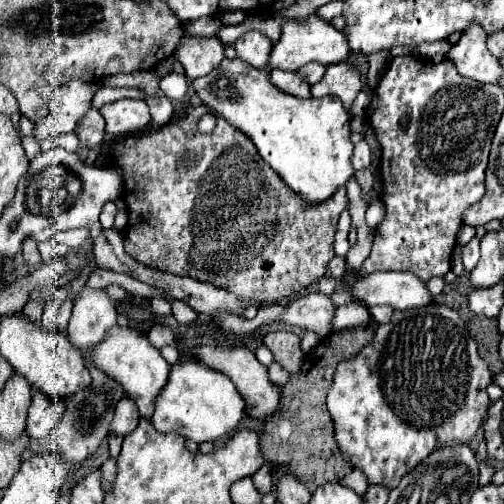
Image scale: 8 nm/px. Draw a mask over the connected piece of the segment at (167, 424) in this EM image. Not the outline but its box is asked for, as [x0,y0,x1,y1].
[152,362,246,442]

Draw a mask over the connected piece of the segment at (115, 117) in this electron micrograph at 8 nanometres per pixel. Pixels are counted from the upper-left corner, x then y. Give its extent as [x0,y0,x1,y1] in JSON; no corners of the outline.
[100,100,150,136]

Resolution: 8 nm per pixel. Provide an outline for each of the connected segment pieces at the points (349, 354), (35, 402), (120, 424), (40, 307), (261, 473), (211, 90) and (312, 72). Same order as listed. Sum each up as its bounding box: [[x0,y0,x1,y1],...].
[[260,332,368,492],[26,390,64,438],[110,396,140,436],[22,300,44,324],[252,466,272,494],[192,58,354,202],[298,62,326,86]]

